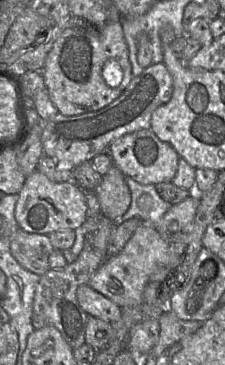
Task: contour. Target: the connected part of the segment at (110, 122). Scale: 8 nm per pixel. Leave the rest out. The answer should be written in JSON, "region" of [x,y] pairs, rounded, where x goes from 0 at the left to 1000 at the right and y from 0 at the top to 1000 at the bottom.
{"region":[[[671,175],[622,205],[591,208],[533,263],[458,299],[338,318],[253,310],[196,334],[182,359],[191,422],[253,438],[262,466],[324,466],[476,414],[498,389],[556,367],[667,353],[676,307],[738,285],[764,252],[769,216],[733,175]]]}

